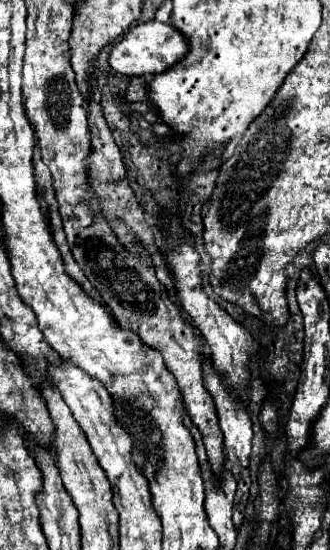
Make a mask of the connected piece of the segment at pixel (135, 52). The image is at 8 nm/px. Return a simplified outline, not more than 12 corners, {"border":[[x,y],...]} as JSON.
{"border":[[136,25],[108,61],[128,77],[158,75],[190,51],[174,25]]}

